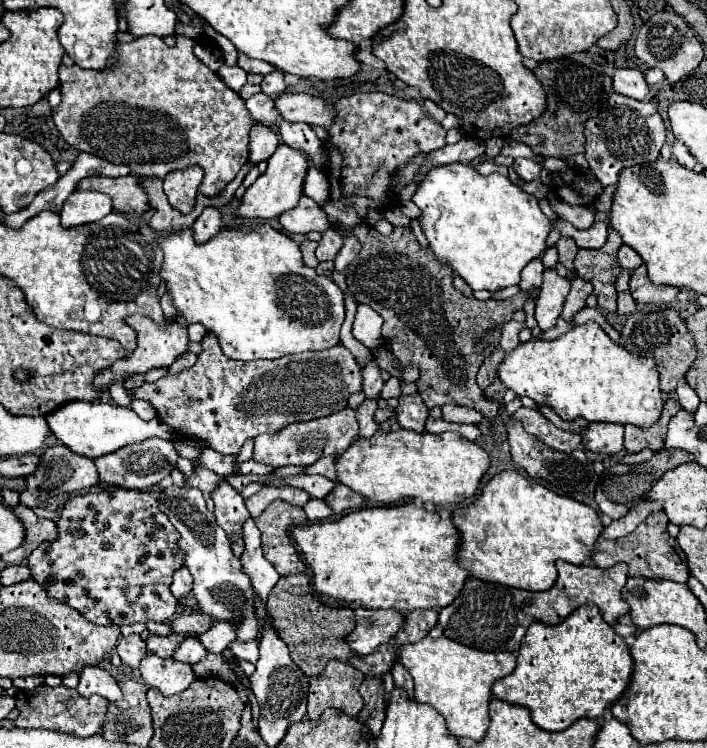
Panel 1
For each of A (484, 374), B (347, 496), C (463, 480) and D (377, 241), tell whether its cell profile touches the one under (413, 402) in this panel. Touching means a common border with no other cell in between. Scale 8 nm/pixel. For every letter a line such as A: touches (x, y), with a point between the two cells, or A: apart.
A: apart
B: apart
C: touches (413, 430)
D: touches (423, 400)

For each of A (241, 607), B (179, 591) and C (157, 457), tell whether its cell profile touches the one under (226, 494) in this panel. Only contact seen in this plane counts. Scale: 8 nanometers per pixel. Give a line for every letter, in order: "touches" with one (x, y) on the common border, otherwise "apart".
A: touches (226, 536)
B: apart
C: apart

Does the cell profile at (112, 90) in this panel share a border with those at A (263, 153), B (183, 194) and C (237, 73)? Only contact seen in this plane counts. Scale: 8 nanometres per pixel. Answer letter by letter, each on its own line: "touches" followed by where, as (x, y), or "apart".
A: touches (248, 141)
B: touches (187, 166)
C: touches (226, 83)

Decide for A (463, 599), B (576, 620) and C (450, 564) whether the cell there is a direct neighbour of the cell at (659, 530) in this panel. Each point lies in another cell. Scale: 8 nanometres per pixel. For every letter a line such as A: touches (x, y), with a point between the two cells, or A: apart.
A: touches (611, 566)
B: apart
C: apart

